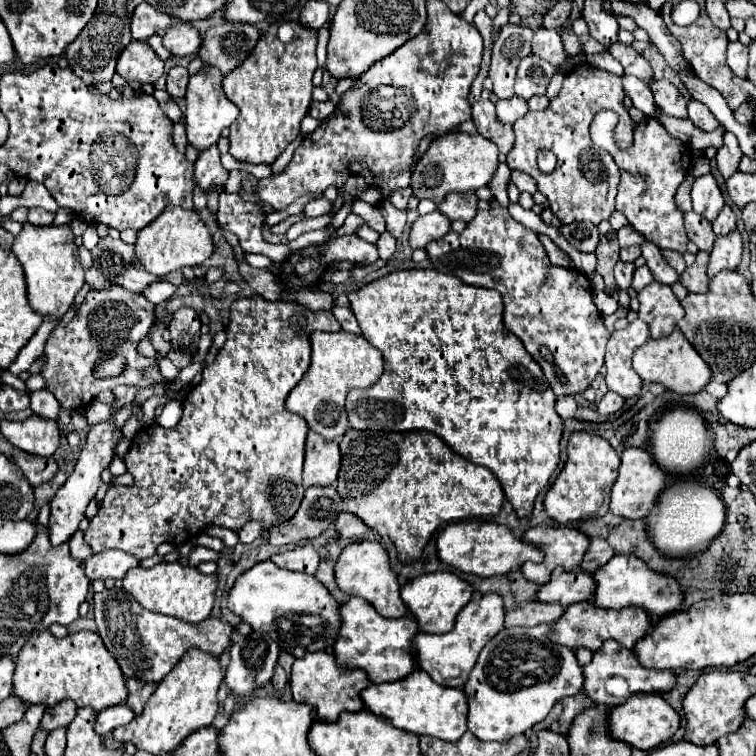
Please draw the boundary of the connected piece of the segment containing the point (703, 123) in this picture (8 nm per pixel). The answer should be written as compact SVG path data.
M690 101L688 103L688 119L704 131L716 129L718 127L718 119L710 113L710 109L706 109L706 105L702 105L700 101Z

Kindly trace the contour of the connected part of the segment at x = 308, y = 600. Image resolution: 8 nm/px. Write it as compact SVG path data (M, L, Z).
M270 559L244 571L228 593L228 609L232 613L250 623L254 631L274 637L280 649L294 657L332 649L340 629L338 607L340 605L316 577L280 569Z

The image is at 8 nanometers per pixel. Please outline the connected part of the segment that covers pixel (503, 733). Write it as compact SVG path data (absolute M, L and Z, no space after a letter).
M550 625L528 629L510 627L502 629L484 645L464 685L468 699L468 731L480 741L502 743L518 733L526 733L550 713L556 701L576 695L582 689L584 675L574 651L550 643L546 637L548 631Z

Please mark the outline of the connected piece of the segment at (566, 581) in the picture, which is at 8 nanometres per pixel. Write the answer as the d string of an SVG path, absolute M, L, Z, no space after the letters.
M554 569L550 581L546 585L540 585L540 589L536 591L534 601L560 603L562 607L568 607L572 603L590 599L594 593L594 585L596 583L590 573L566 573L564 569Z

